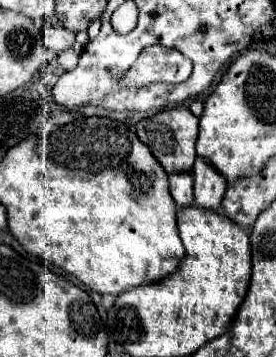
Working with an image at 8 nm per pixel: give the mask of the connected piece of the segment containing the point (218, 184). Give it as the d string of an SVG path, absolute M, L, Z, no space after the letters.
M196 158L192 178L194 178L196 208L220 212L222 198L228 188L226 180L220 174L214 174L214 170L210 170L210 166L206 166L206 162L202 162L202 158Z

